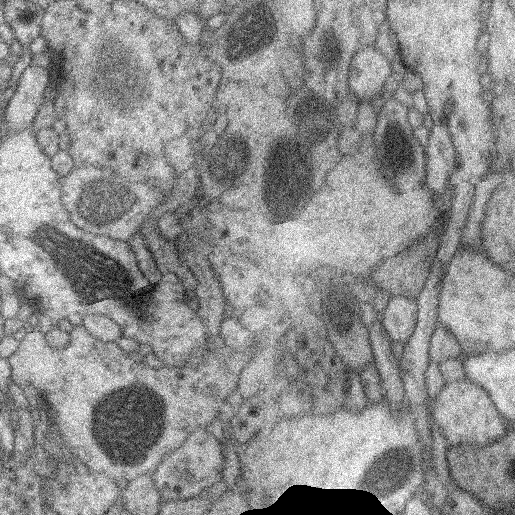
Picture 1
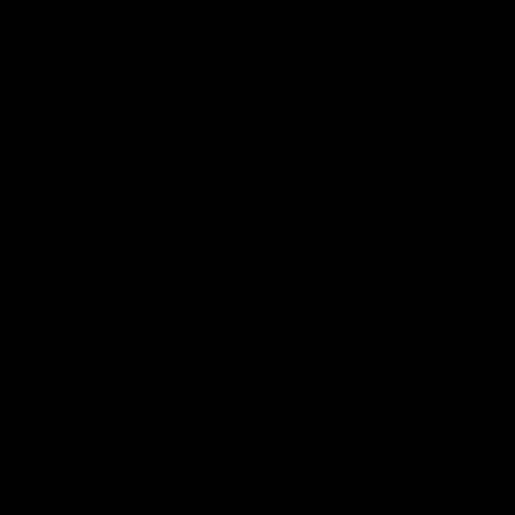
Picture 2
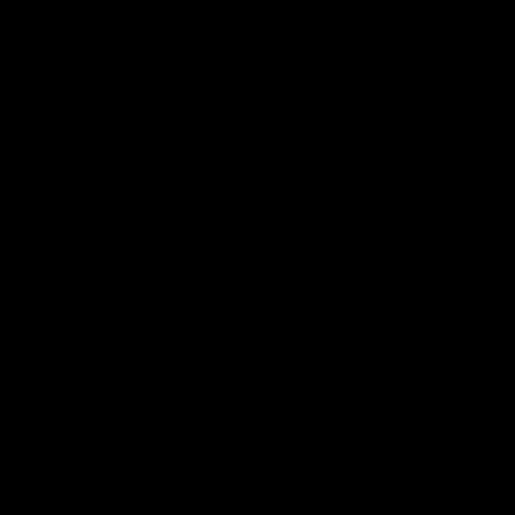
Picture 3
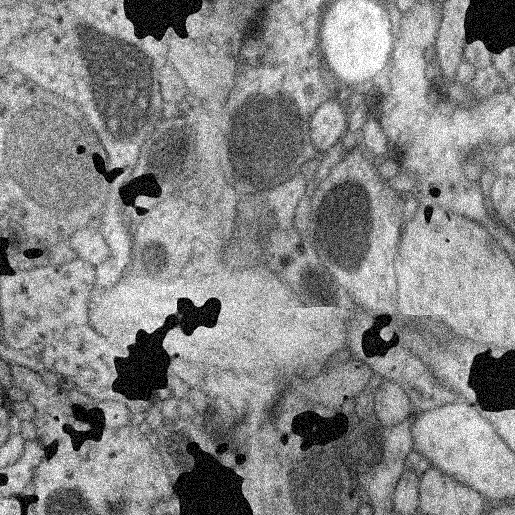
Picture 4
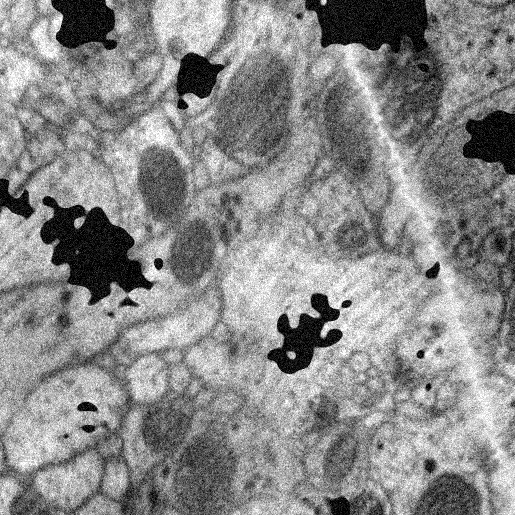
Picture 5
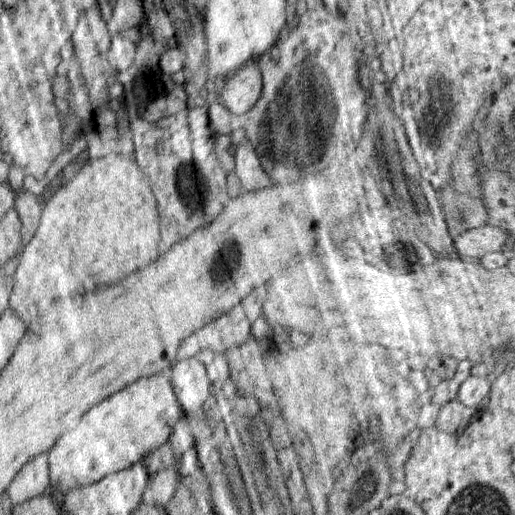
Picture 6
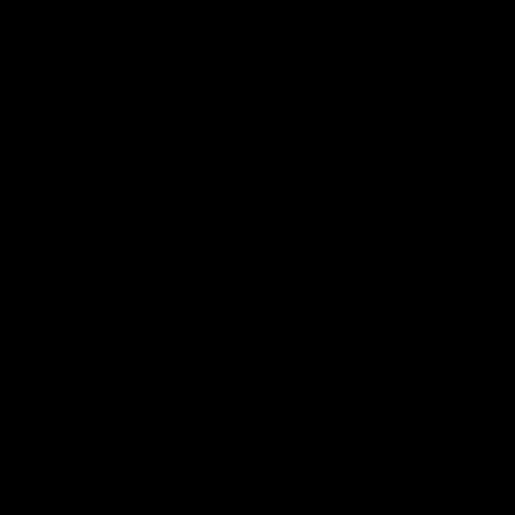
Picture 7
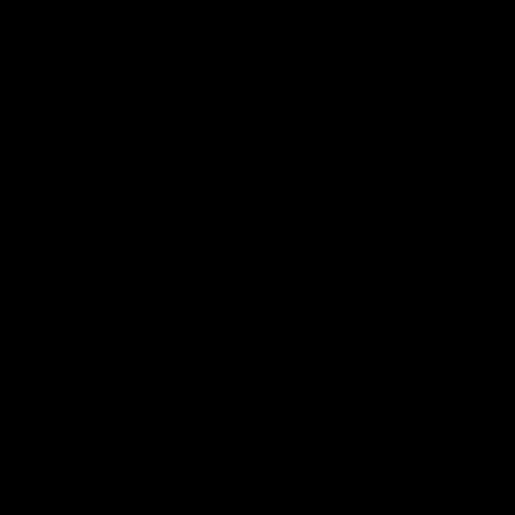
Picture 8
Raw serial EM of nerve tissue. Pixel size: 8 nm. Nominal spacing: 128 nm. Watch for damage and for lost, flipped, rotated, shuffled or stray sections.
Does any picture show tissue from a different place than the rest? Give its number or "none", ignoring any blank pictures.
none

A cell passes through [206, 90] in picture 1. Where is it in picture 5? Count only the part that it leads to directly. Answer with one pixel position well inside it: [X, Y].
[474, 175]

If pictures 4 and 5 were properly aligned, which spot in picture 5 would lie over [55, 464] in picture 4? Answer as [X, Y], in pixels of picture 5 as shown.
[469, 459]

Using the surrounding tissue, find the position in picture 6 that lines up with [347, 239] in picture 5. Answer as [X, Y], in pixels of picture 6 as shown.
[392, 249]

